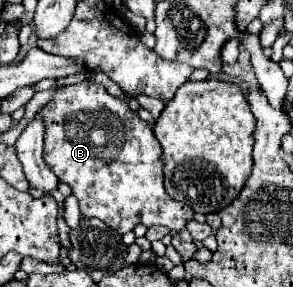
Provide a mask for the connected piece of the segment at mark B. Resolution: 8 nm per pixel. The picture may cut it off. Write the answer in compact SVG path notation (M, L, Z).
M85 81L59 87L51 101L39 109L39 115L45 121L45 161L59 181L71 185L85 217L97 217L121 235L133 231L135 225L165 225L171 231L181 231L193 219L193 209L185 203L177 205L163 189L161 147L149 123L141 121L125 101L109 95L103 85Z

